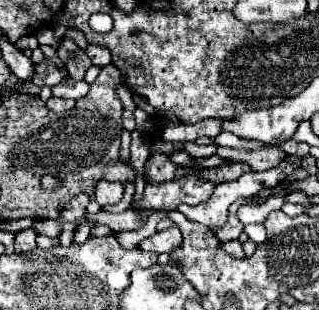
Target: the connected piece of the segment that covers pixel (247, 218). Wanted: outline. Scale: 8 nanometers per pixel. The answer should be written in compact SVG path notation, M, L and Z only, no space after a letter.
M280 196L276 198L268 198L264 204L260 206L240 206L238 210L238 220L246 226L246 224L254 224L254 222L264 222L266 216L272 212L272 210L278 210L280 208Z

